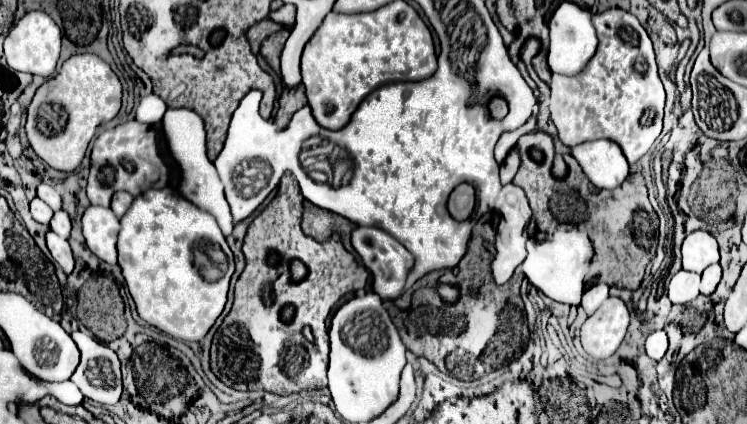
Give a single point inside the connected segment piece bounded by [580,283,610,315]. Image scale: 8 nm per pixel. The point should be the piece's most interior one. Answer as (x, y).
(595, 296)

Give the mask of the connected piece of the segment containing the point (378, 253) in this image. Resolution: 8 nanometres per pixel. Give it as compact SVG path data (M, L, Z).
M356 227L352 231L352 247L360 255L364 267L372 273L374 293L380 295L382 299L390 299L390 301L398 299L404 291L406 277L414 267L414 255L402 243L398 243L392 235L376 227Z

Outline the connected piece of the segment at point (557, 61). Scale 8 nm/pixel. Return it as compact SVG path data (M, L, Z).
M562 1L548 21L548 31L550 31L550 49L548 49L550 71L568 75L568 77L578 75L586 67L586 63L592 59L598 47L590 9L584 9L572 1Z

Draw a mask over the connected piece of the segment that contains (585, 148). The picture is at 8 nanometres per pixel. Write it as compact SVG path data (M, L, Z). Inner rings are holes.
M608 139L588 141L572 149L590 183L598 189L616 189L628 175L628 161L620 147Z

